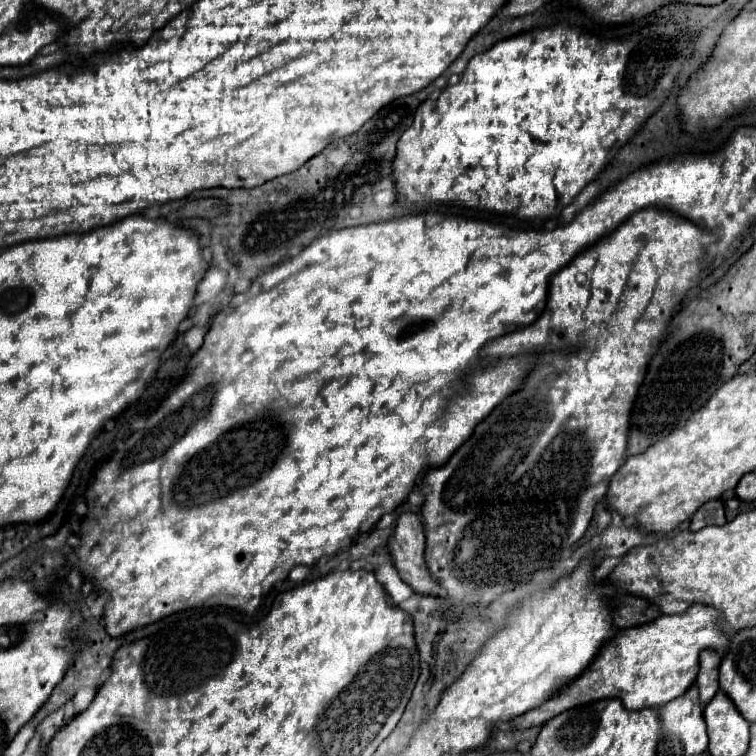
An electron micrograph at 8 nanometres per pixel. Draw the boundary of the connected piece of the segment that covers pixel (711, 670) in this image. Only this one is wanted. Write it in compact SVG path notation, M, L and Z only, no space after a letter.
M705 650L701 654L701 670L697 676L697 688L699 688L699 700L703 706L707 706L711 702L711 698L715 698L715 694L719 692L717 676L719 676L721 660L723 660L723 656L715 650Z

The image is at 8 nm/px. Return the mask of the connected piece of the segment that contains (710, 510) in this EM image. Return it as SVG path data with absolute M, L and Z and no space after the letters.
M711 500L705 506L701 506L695 516L691 518L691 530L697 532L709 524L725 524L725 512L723 512L723 502L721 500Z

